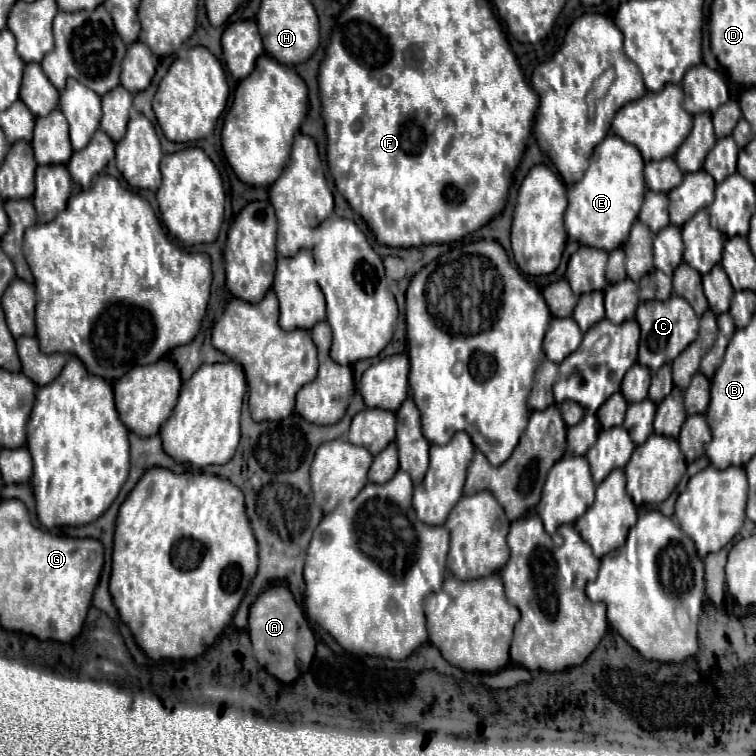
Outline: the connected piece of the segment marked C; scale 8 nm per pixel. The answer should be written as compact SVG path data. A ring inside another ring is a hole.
M672 295L668 301L652 299L652 301L640 303L638 311L636 311L636 321L638 321L640 329L642 329L638 363L646 365L652 371L656 371L664 364L672 363L690 345L690 341L696 339L700 319L696 317L690 303L686 303L684 299Z

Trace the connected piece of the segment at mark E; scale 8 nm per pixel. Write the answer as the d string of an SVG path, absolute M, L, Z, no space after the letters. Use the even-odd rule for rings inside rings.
M608 135L596 145L584 177L568 187L568 209L564 213L568 237L576 239L580 245L592 245L604 251L622 247L638 219L644 193L644 159L640 157L640 151L626 141L620 141L620 137Z

